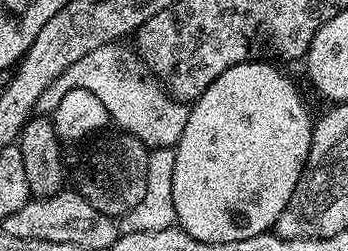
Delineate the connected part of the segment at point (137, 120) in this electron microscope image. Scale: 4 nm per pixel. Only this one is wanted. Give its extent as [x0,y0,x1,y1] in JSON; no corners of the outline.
[36,42,189,147]

